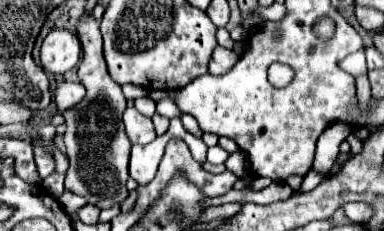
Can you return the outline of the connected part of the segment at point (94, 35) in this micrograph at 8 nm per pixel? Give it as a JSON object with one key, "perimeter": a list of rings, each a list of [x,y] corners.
{"perimeter":[[[94,16],[80,18],[78,36],[82,42],[82,62],[78,64],[78,76],[86,88],[86,96],[78,106],[64,112],[64,144],[70,160],[70,170],[66,174],[66,190],[84,196],[88,204],[98,204],[98,208],[104,210],[122,204],[128,196],[126,180],[132,144],[122,128],[122,112],[126,108],[126,98],[120,90],[120,84],[116,84],[106,70],[106,62],[102,56],[102,34]]]}

